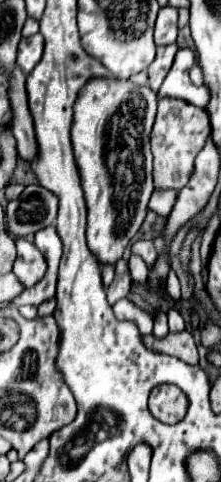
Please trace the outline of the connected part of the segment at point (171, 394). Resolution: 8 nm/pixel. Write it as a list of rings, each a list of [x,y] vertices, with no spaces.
[[[159,384],[151,390],[149,410],[159,421],[172,424],[172,419],[182,419],[189,408],[189,398],[175,384]]]

